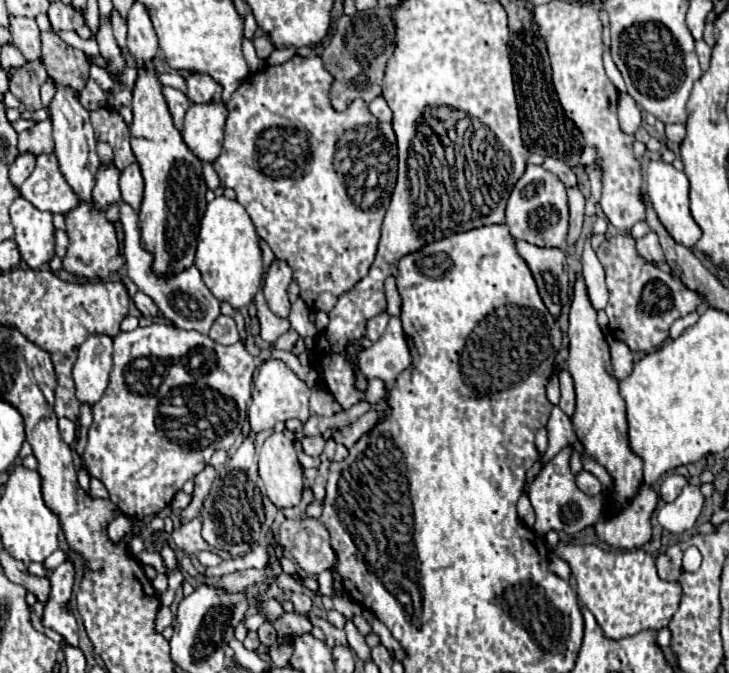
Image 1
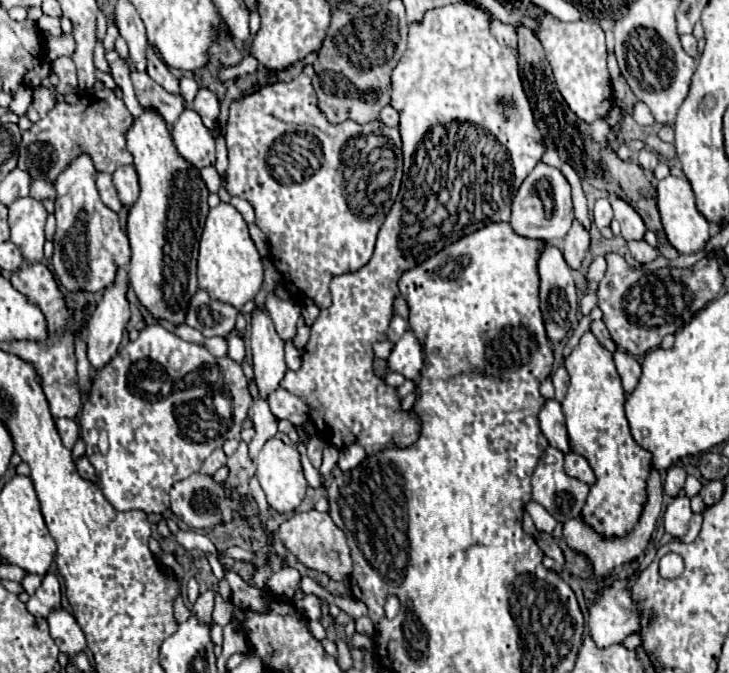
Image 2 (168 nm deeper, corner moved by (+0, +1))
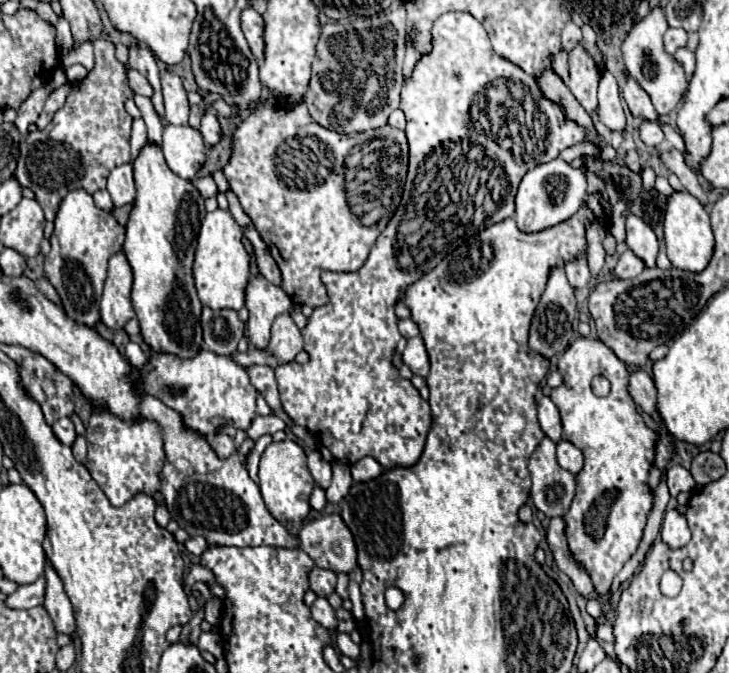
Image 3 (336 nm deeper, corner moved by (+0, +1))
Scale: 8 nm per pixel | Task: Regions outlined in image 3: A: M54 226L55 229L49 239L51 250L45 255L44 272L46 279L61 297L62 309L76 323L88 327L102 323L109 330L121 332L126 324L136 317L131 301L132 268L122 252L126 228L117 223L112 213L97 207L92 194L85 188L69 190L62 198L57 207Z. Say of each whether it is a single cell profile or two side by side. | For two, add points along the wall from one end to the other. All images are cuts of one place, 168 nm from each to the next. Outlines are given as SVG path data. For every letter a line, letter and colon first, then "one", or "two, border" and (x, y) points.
A: two, border (121, 251), (107, 263), (107, 275), (98, 301), (100, 322)

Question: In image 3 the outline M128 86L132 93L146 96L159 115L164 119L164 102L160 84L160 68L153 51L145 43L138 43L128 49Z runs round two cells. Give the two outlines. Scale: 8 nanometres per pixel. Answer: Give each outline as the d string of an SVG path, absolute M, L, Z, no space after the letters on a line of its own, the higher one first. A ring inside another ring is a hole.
M138 43L128 49L128 65L127 69L137 70L147 78L149 84L153 88L153 97L151 103L159 115L159 118L164 119L164 102L162 98L161 84L160 84L160 68L158 61L153 55L153 51L146 46L145 43Z
M127 69L128 71L128 86L131 87L132 93L141 96L153 97L153 88L145 76L139 74L137 70Z

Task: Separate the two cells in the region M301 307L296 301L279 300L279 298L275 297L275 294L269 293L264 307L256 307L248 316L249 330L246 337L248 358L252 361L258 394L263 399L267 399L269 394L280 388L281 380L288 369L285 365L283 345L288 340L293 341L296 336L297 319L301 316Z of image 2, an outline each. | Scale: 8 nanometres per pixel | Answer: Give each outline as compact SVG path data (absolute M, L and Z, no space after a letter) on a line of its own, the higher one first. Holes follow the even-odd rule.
M269 293L264 307L269 311L271 321L274 321L275 330L284 342L293 341L296 336L297 319L301 316L301 305L296 301L283 301Z
M256 307L248 320L248 358L252 361L258 394L267 399L269 394L280 388L281 380L288 369L283 351L285 342L279 338L267 307Z

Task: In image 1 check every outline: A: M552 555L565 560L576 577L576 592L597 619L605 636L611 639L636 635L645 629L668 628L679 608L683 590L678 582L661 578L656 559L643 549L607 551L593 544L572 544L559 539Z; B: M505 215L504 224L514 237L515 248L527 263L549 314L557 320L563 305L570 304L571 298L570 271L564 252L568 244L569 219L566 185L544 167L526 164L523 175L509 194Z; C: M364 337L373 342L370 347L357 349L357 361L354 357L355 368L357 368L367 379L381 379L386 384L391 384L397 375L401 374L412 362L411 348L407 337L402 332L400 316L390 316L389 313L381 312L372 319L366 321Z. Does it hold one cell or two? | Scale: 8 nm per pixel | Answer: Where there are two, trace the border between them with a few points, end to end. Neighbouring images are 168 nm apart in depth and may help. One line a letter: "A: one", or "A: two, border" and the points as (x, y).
A: one
B: two, border (514, 240), (522, 239), (538, 246), (556, 247), (563, 250)
C: two, border (390, 316), (379, 338), (373, 342)

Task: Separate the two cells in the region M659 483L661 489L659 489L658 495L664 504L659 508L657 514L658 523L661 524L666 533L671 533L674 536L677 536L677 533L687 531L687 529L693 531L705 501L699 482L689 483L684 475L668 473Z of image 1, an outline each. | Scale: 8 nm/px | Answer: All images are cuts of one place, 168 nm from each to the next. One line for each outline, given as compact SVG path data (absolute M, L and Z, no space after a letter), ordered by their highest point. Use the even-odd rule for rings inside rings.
M668 473L666 477L663 477L660 483L659 489L659 497L660 499L666 503L672 503L674 499L677 499L677 496L680 495L681 491L683 491L683 487L685 487L688 480L684 475L676 474L676 473Z
M687 482L677 499L674 499L672 503L663 504L659 508L657 521L666 533L674 536L687 529L693 531L703 509L704 501L699 482Z

